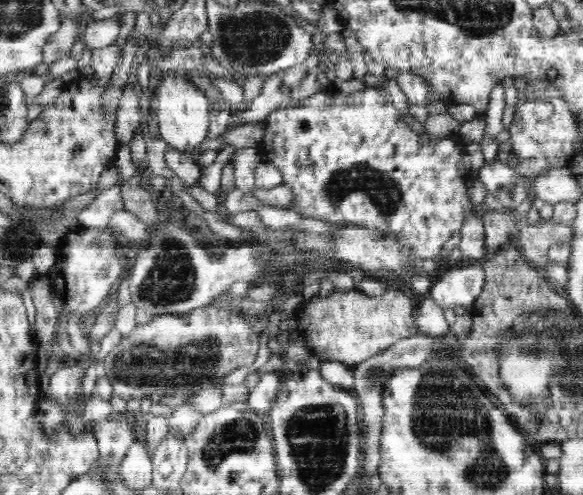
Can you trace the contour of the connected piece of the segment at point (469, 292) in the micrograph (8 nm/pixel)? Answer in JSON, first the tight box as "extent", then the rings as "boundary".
{"extent":[428,260,486,312],"boundary":[[[468,260],[457,268],[450,268],[434,284],[428,296],[435,300],[438,308],[443,311],[454,306],[464,307],[465,312],[471,312],[476,298],[480,296],[486,283],[482,262]]]}

